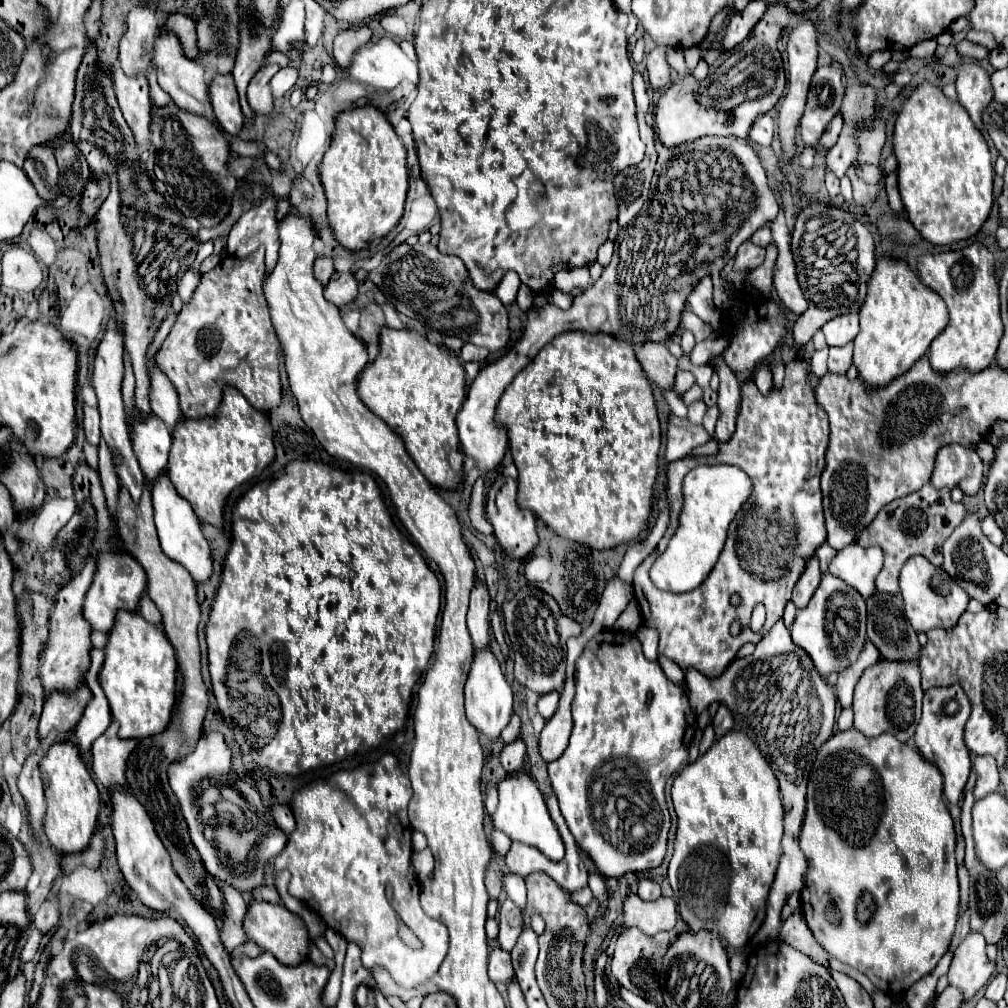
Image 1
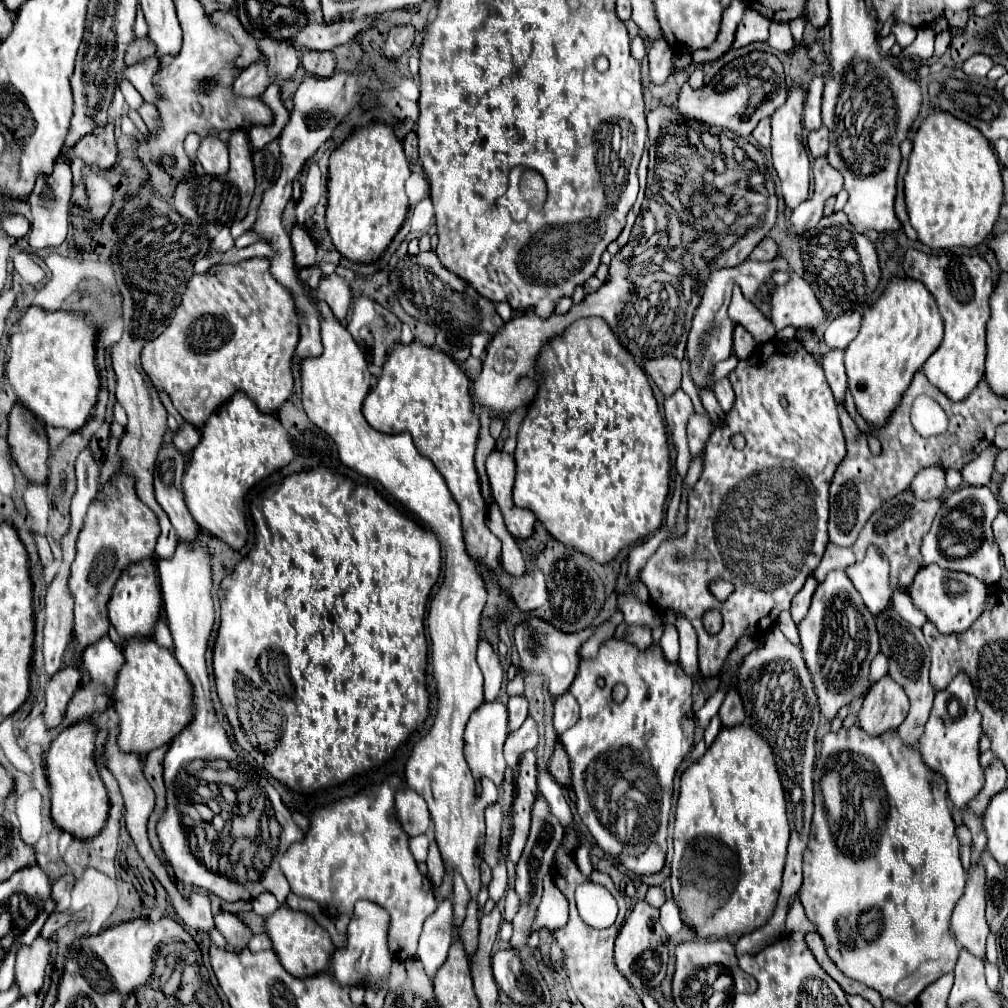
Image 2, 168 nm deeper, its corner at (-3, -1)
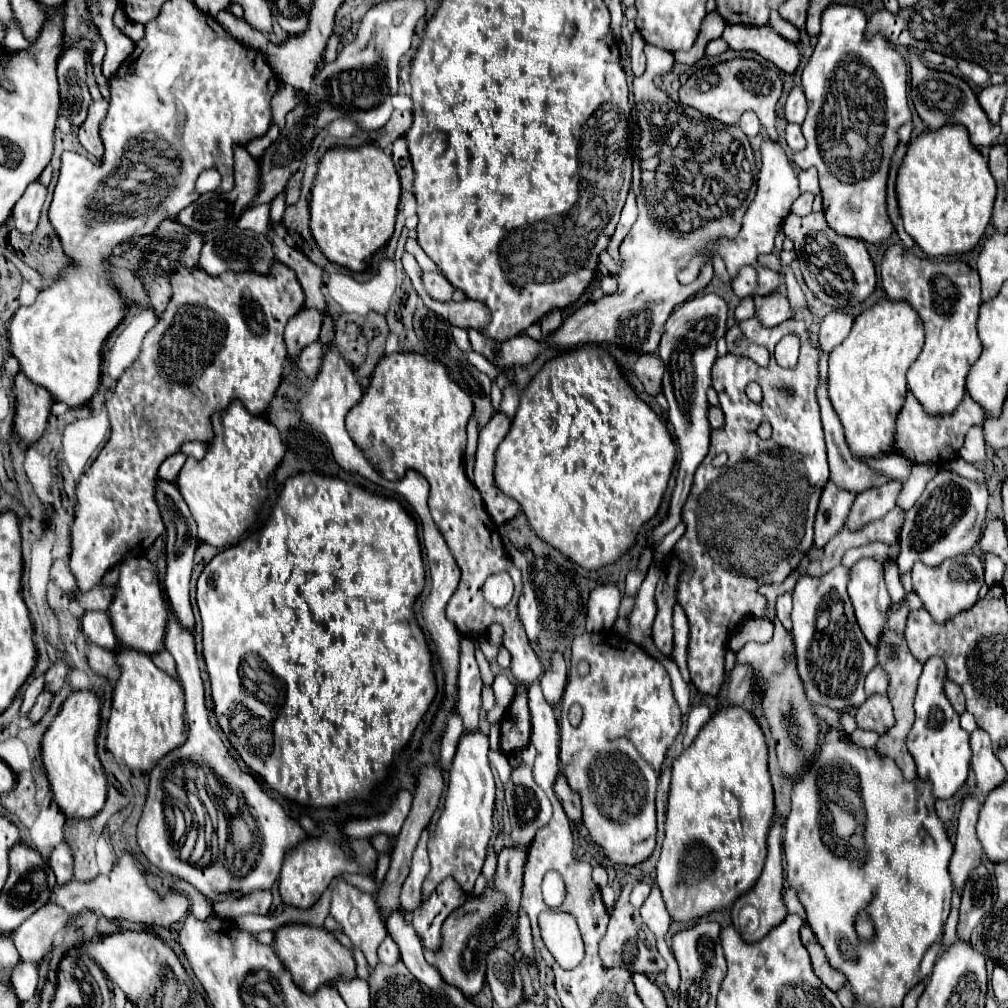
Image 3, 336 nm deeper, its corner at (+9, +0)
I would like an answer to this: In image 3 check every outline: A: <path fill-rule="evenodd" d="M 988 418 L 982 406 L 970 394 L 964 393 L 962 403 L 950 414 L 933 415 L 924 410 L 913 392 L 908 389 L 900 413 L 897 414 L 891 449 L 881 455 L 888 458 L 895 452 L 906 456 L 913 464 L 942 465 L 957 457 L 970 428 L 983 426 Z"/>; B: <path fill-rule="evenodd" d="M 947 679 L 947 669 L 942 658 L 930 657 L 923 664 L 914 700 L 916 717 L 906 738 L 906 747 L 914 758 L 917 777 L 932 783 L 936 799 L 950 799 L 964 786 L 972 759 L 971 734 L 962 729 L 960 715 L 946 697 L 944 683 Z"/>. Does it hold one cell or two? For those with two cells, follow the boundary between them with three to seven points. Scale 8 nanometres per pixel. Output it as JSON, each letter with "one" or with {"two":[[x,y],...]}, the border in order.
{"A":"one","B":"one"}

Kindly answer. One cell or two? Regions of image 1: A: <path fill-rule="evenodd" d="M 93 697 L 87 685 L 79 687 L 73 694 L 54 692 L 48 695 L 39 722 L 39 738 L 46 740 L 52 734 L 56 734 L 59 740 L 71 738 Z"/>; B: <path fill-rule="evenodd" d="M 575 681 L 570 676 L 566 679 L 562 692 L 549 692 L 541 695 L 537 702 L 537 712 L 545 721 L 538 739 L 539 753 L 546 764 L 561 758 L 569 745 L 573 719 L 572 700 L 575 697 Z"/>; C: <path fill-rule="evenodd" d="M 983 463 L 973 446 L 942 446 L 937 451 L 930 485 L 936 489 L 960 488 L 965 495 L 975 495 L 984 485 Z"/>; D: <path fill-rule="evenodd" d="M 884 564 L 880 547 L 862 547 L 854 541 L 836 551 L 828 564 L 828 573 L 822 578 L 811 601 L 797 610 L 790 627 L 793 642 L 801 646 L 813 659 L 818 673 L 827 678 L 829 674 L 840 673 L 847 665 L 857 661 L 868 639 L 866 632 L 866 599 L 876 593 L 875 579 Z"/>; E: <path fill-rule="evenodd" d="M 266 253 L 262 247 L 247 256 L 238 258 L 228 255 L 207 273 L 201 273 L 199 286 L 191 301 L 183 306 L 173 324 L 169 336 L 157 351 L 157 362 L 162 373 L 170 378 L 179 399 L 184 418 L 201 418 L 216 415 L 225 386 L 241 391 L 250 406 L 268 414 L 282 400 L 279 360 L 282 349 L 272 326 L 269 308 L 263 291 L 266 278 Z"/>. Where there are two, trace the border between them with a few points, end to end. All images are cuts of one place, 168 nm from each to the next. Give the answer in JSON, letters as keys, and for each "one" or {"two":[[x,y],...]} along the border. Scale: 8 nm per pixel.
{"A":"one","B":{"two":[[560,693],[556,707],[546,721]]},"C":"one","D":{"two":[[828,573],[848,583],[865,599]]},"E":"one"}

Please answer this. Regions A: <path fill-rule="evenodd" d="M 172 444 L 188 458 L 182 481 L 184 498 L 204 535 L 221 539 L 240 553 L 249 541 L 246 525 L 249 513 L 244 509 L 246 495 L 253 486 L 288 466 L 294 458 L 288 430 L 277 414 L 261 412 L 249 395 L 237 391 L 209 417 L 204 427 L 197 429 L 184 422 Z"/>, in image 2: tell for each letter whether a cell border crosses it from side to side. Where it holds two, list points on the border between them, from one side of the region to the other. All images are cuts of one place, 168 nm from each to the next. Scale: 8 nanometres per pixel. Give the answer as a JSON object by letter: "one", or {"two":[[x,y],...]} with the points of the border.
{"A":{"two":[[198,429],[199,441],[188,457]]}}

